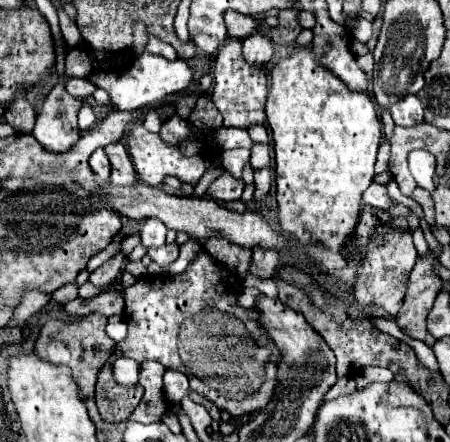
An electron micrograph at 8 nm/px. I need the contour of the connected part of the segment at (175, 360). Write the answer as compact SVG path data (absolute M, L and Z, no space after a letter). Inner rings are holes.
M198 252L196 258L188 264L182 274L162 272L160 276L142 276L134 286L124 290L126 300L126 322L128 336L116 344L116 350L108 358L108 362L98 372L96 382L96 404L100 416L106 422L124 422L134 412L142 396L130 394L114 394L114 378L112 364L116 358L126 356L136 362L156 360L164 364L166 370L178 370L188 376L190 388L210 402L218 406L218 410L226 410L232 418L242 418L244 414L258 412L272 400L272 392L276 388L276 364L280 362L280 350L276 344L264 334L264 326L260 324L260 312L256 308L242 308L236 304L236 294L240 288L240 278L234 270L214 260L208 252Z

